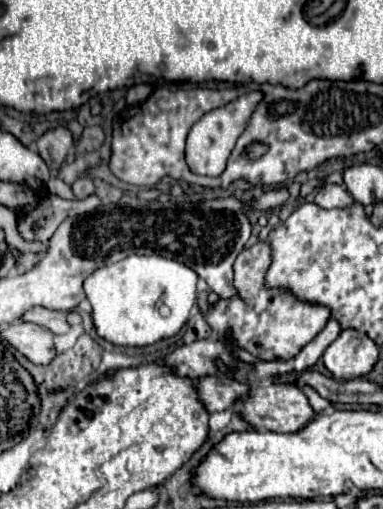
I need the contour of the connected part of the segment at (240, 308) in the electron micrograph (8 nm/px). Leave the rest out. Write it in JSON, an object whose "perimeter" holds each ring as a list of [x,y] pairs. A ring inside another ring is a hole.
{"perimeter":[[[260,241],[250,249],[244,249],[234,263],[234,287],[238,289],[238,297],[232,297],[230,301],[220,299],[210,307],[208,323],[212,329],[218,329],[220,335],[232,331],[236,343],[258,359],[292,359],[324,329],[330,319],[330,309],[324,305],[304,303],[288,291],[268,289],[264,285],[264,273],[268,267],[270,247],[266,243]]]}

